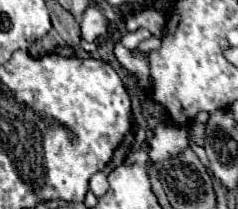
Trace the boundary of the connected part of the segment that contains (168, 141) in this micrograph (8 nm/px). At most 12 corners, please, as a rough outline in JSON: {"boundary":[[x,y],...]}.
{"boundary":[[157,126],[145,144],[151,162],[161,164],[189,146],[185,128]]}

